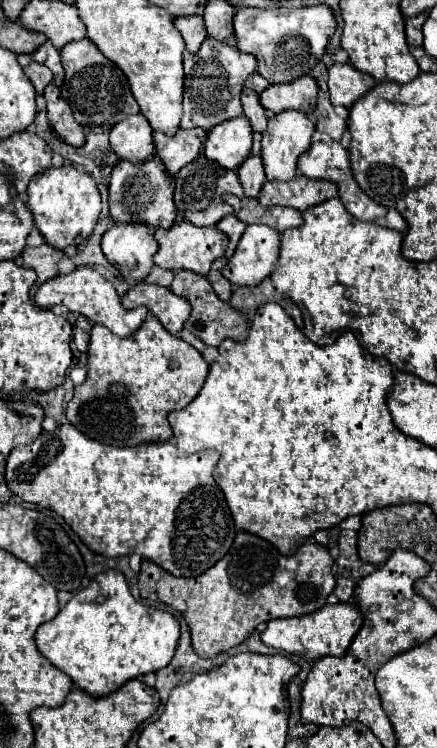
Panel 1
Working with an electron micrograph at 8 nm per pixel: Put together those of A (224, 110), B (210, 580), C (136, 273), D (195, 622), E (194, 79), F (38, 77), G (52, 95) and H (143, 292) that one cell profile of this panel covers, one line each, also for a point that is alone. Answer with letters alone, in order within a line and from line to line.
A E
B D
C
F
G
H

